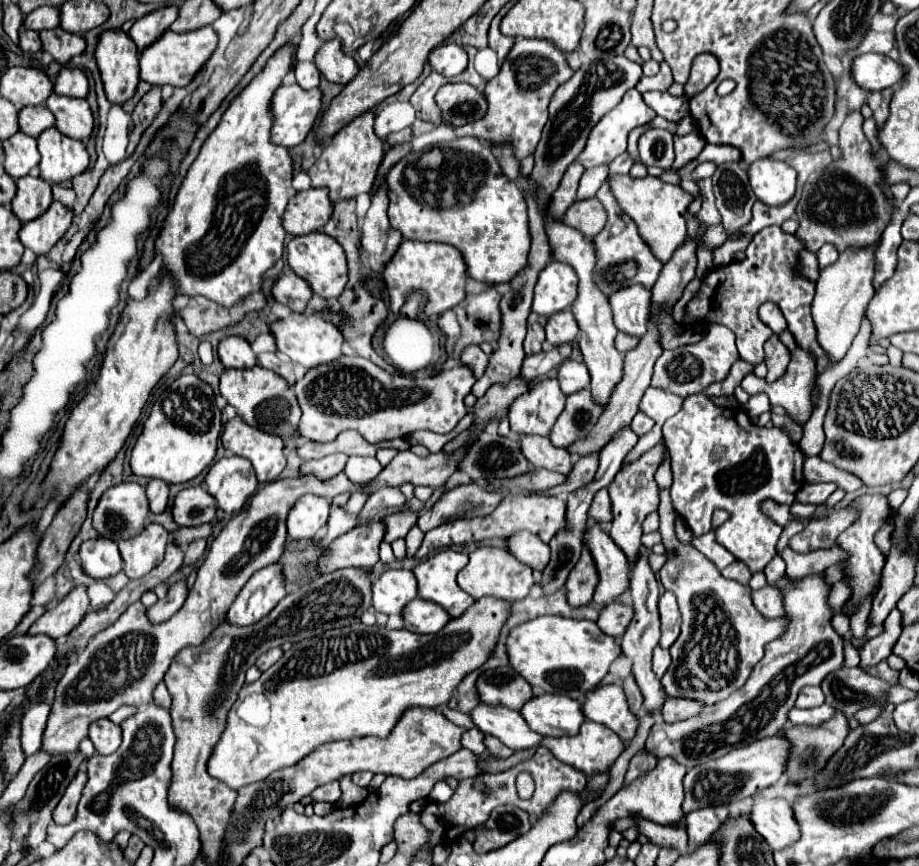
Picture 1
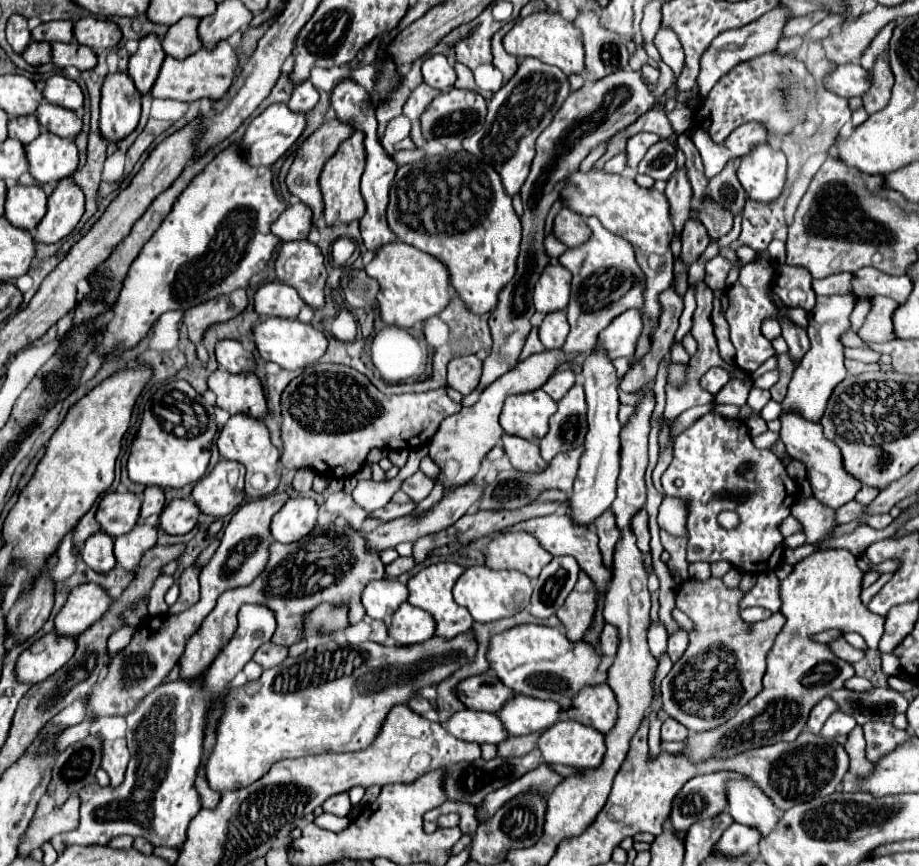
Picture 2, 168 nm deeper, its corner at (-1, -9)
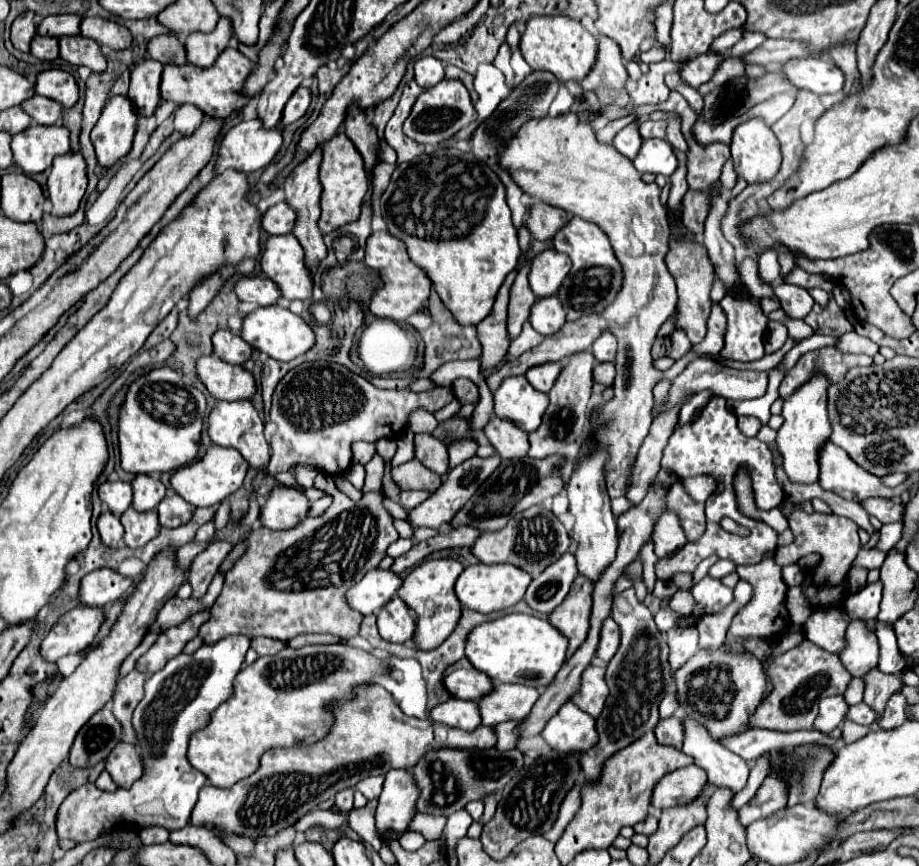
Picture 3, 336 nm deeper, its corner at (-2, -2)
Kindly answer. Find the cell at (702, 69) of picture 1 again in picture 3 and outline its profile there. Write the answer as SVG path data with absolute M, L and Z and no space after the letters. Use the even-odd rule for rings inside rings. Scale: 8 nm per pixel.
M743 26L735 28L735 30L727 30L727 32L723 32L717 40L713 40L711 50L723 56L727 50L731 50L731 48L733 48L741 38L743 38L743 34L745 34L745 32L747 32L747 30L743 30Z

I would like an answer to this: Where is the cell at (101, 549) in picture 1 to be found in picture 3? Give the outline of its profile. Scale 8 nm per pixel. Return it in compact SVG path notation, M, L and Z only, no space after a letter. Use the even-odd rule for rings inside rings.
M105 510L99 520L97 520L97 530L101 536L101 542L109 548L119 548L121 538L123 538L123 526L115 514Z

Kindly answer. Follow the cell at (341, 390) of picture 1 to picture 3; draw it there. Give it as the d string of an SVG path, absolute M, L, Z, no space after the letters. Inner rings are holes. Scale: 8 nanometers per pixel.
M303 362L301 366L287 372L287 376L279 382L275 394L273 394L273 408L271 408L271 420L277 424L277 430L271 438L271 460L267 470L271 474L285 472L291 466L297 464L309 464L317 470L337 476L343 474L351 462L353 462L353 450L351 444L357 440L377 442L381 438L397 438L409 428L409 416L417 408L425 408L427 412L435 414L443 406L447 406L453 400L451 386L447 388L433 388L427 392L411 392L411 390L379 390L363 376L353 374L349 368L337 362Z

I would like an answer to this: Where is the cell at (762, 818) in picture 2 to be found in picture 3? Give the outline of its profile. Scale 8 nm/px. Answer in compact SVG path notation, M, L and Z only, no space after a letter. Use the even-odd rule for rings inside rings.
M685 716L681 718L685 724L683 752L693 756L695 764L707 770L709 782L713 786L727 788L733 794L741 792L747 786L747 778L751 772L749 764L741 756L723 748L715 738L709 736L703 726Z

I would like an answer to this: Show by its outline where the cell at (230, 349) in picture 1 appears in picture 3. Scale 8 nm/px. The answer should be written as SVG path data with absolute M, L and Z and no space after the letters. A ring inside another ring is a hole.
M217 330L213 334L213 348L215 356L229 364L245 364L251 358L253 348L243 342L243 338L231 330Z

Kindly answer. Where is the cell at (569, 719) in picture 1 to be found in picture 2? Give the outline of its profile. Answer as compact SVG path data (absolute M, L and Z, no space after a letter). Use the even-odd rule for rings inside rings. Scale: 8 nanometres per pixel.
M514 695L498 713L504 729L510 735L528 735L552 727L564 717L564 711L554 701L538 701L526 695Z

